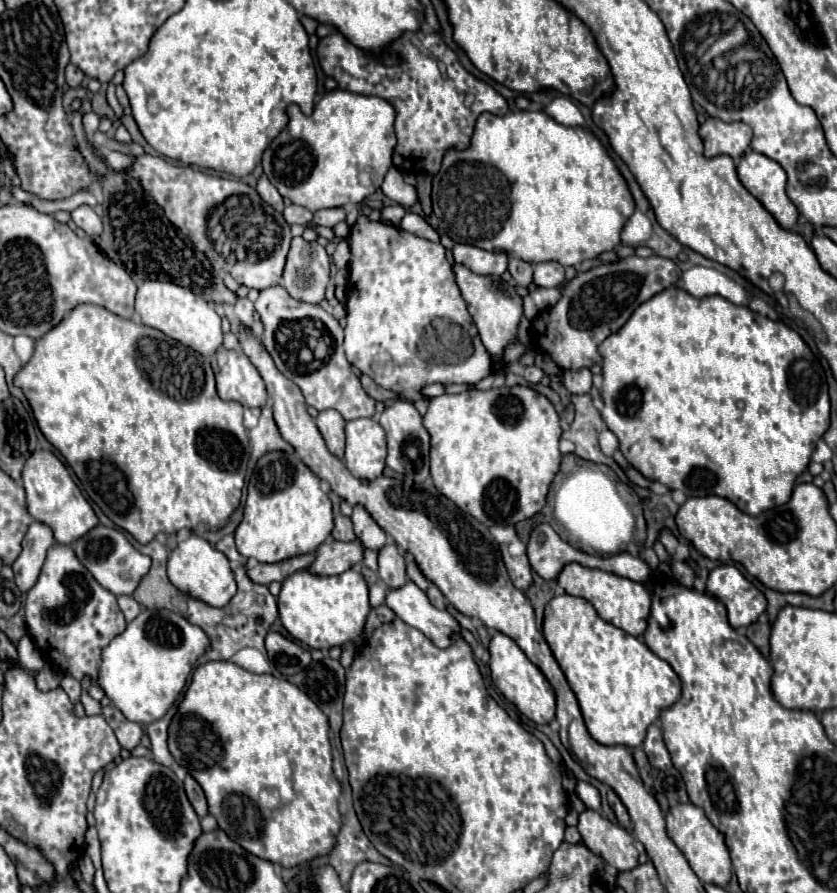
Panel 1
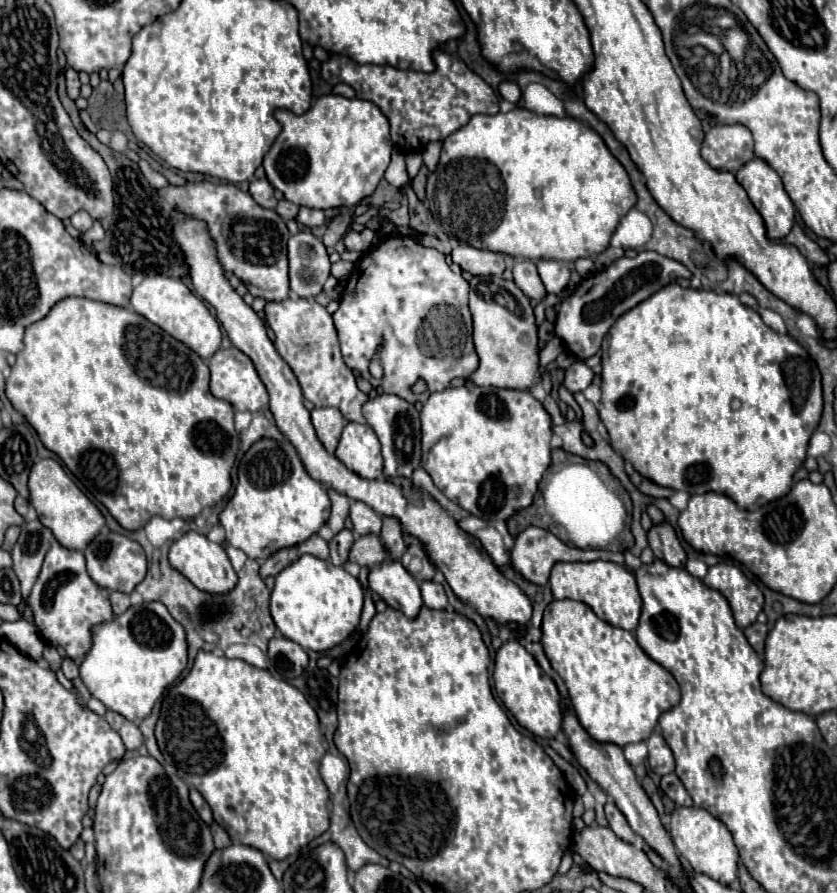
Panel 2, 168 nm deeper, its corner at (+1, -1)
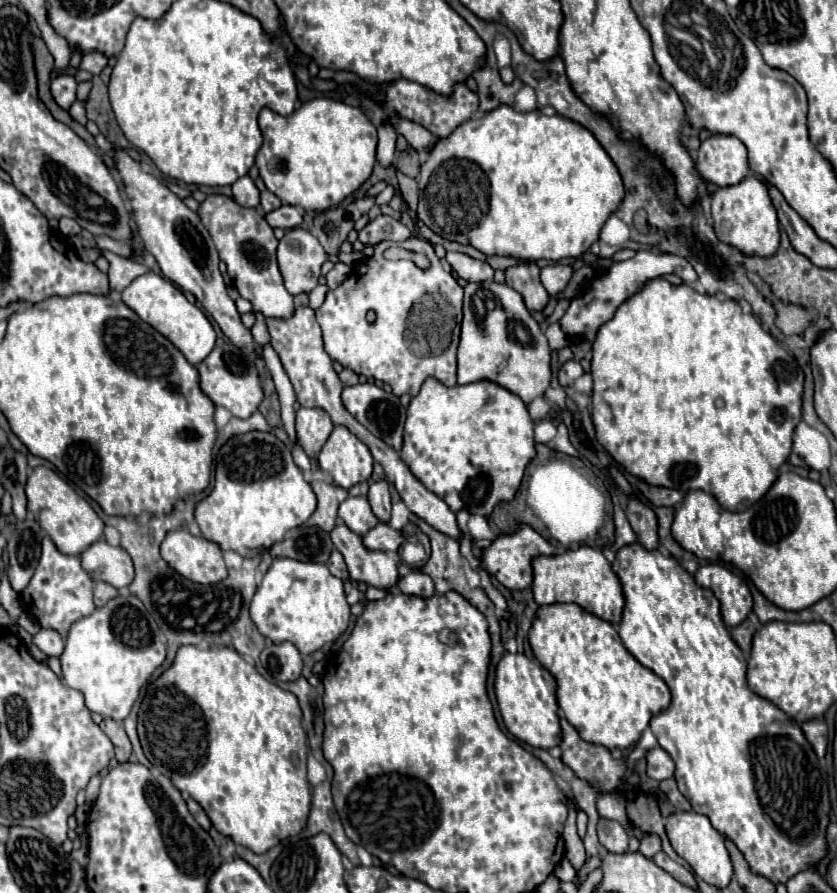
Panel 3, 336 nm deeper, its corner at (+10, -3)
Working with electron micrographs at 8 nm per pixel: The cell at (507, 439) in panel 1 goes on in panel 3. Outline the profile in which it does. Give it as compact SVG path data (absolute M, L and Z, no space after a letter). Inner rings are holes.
M426 378L420 392L408 404L400 458L408 464L412 474L454 512L466 510L470 514L490 516L498 502L508 502L514 498L524 470L534 454L534 422L526 410L526 404L496 382L478 380L448 388L436 378Z

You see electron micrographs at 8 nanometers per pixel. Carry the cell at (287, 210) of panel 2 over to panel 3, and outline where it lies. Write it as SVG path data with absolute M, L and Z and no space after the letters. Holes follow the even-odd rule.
M264 190L264 192L260 192L260 206L264 208L264 212L270 212L270 210L274 210L274 208L278 208L282 202L270 192L270 190Z

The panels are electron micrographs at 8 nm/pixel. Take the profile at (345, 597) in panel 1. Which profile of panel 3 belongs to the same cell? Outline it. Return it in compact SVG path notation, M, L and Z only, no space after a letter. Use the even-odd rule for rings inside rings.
M274 558L254 594L250 618L258 632L274 644L292 642L300 654L312 654L324 644L334 642L348 628L350 606L344 596L342 580L336 580L326 564Z

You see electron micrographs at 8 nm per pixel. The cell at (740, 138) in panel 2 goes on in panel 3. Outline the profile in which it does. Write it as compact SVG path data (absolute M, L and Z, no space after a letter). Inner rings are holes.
M714 134L702 142L696 162L698 174L714 186L732 186L748 176L746 146L734 136Z

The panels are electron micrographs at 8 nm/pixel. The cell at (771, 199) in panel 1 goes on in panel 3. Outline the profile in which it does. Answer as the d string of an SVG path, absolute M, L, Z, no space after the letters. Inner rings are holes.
M748 176L736 186L718 188L712 196L712 220L716 236L746 256L772 256L780 246L776 208L772 206L766 184L758 176Z

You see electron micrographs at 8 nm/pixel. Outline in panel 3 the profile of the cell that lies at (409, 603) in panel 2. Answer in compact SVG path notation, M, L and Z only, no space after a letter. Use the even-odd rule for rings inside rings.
M342 522L332 528L330 536L336 550L344 556L352 580L366 582L376 588L396 588L400 572L398 562L390 554L382 550L368 550L362 542L362 536L352 532Z

